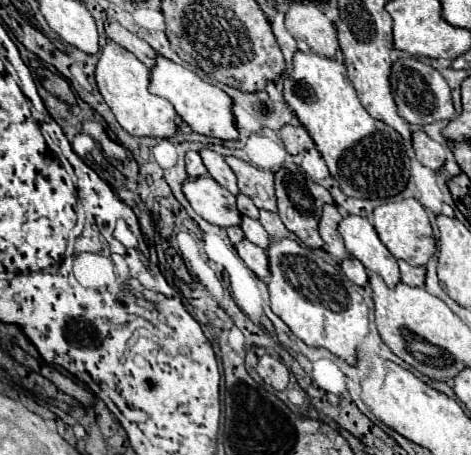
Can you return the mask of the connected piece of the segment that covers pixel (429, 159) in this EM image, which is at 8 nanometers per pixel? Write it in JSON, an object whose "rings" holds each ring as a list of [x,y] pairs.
{"rings":[[[423,130],[413,132],[413,148],[415,148],[415,158],[417,162],[421,162],[423,166],[431,168],[431,170],[439,170],[445,162],[445,146],[431,140]]]}

